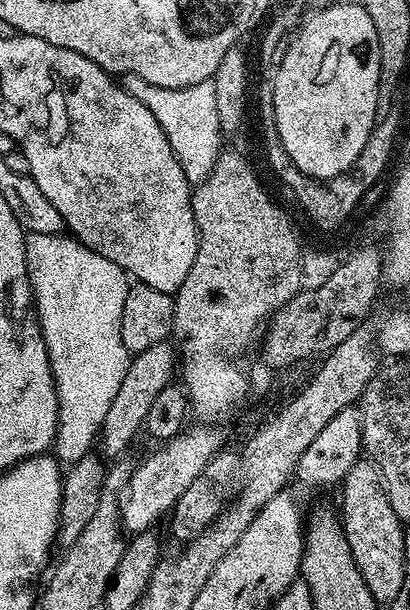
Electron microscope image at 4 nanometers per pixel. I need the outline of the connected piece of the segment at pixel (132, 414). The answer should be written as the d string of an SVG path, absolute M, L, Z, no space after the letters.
M168 341L152 345L145 351L137 351L131 356L126 377L122 377L122 385L114 396L114 401L110 401L110 413L106 413L106 421L102 428L105 456L120 455L131 445L132 438L144 427L146 413L150 413L154 397L158 397L158 393L162 393L162 389L166 389L168 384L173 382L177 371L178 351Z

